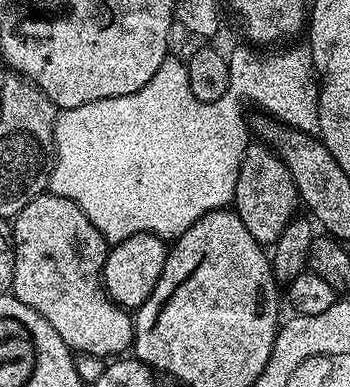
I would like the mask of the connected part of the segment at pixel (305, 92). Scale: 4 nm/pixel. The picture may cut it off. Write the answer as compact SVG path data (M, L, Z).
M300 45L285 53L257 51L252 47L242 50L238 83L233 84L222 99L199 101L194 91L190 91L187 64L183 60L166 59L162 67L154 71L154 79L130 95L98 99L82 107L63 110L54 127L56 152L48 189L62 199L78 203L86 219L98 227L109 243L130 239L130 235L139 233L154 233L165 239L181 237L202 215L229 208L235 202L240 161L250 144L250 121L247 116L244 118L244 101L261 105L265 114L284 122L289 129L319 134L320 83L312 62L312 50Z

